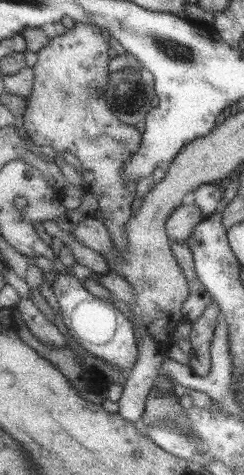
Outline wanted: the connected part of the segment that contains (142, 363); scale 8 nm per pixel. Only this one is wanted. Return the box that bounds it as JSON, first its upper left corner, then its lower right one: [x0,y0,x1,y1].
[117,334,167,423]

